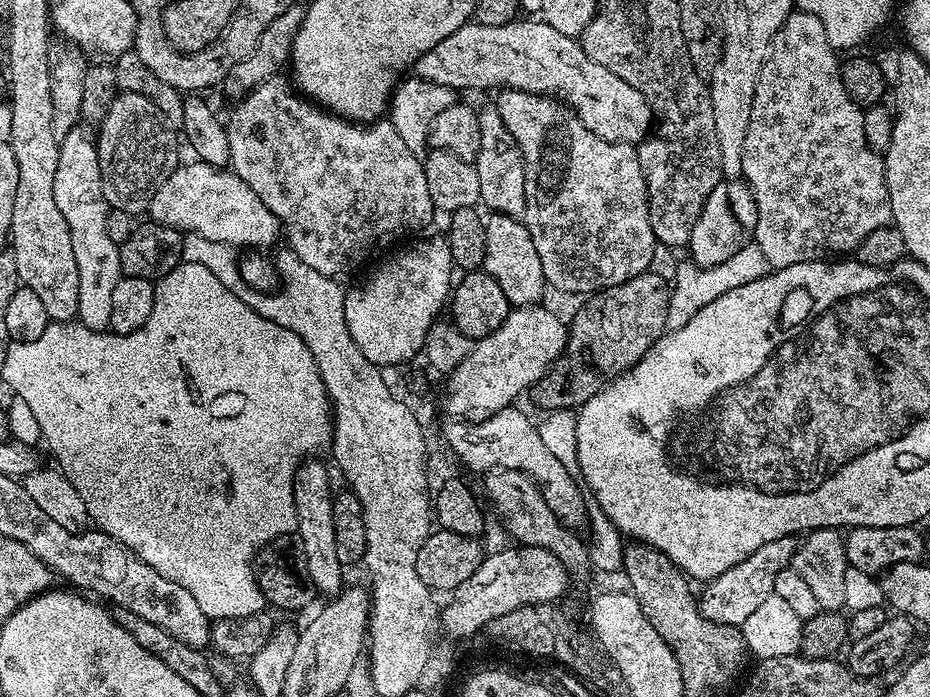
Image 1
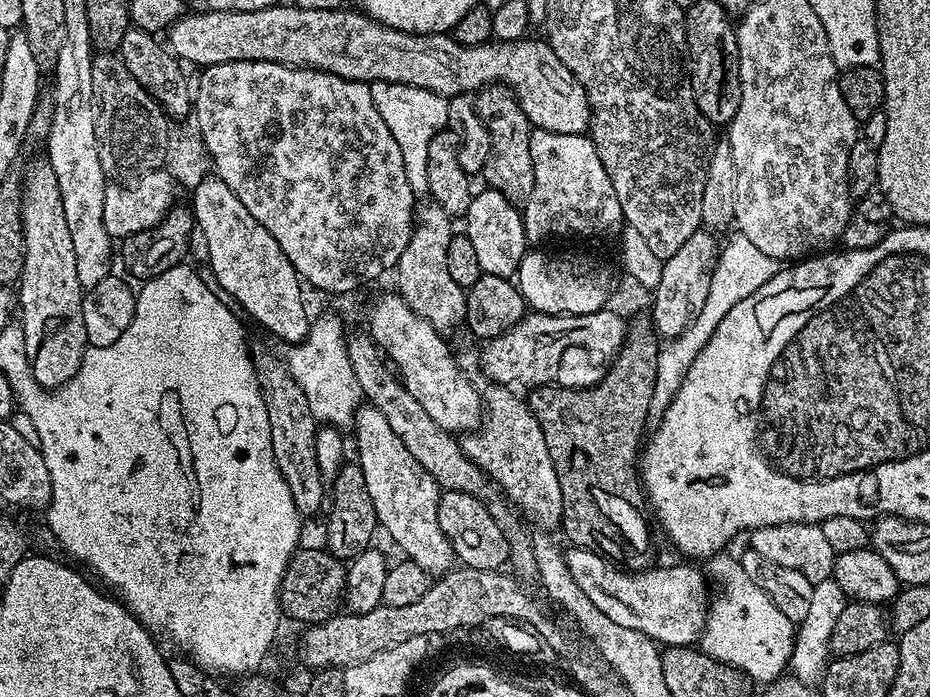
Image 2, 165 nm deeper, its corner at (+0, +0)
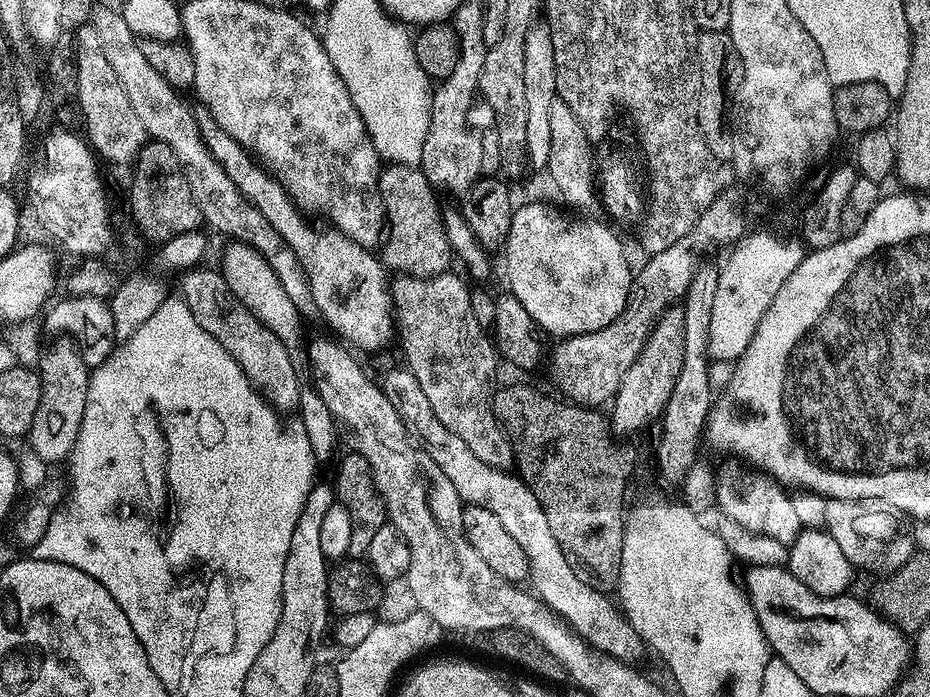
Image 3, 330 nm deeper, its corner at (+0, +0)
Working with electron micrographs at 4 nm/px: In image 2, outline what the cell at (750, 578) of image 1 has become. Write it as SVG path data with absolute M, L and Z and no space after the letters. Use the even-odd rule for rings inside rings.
M569 547L564 552L570 578L578 582L582 594L618 626L638 630L657 645L689 647L699 641L708 620L710 592L704 585L705 573L684 564L674 568L649 567L645 571L629 571L612 563L597 552L585 548Z

